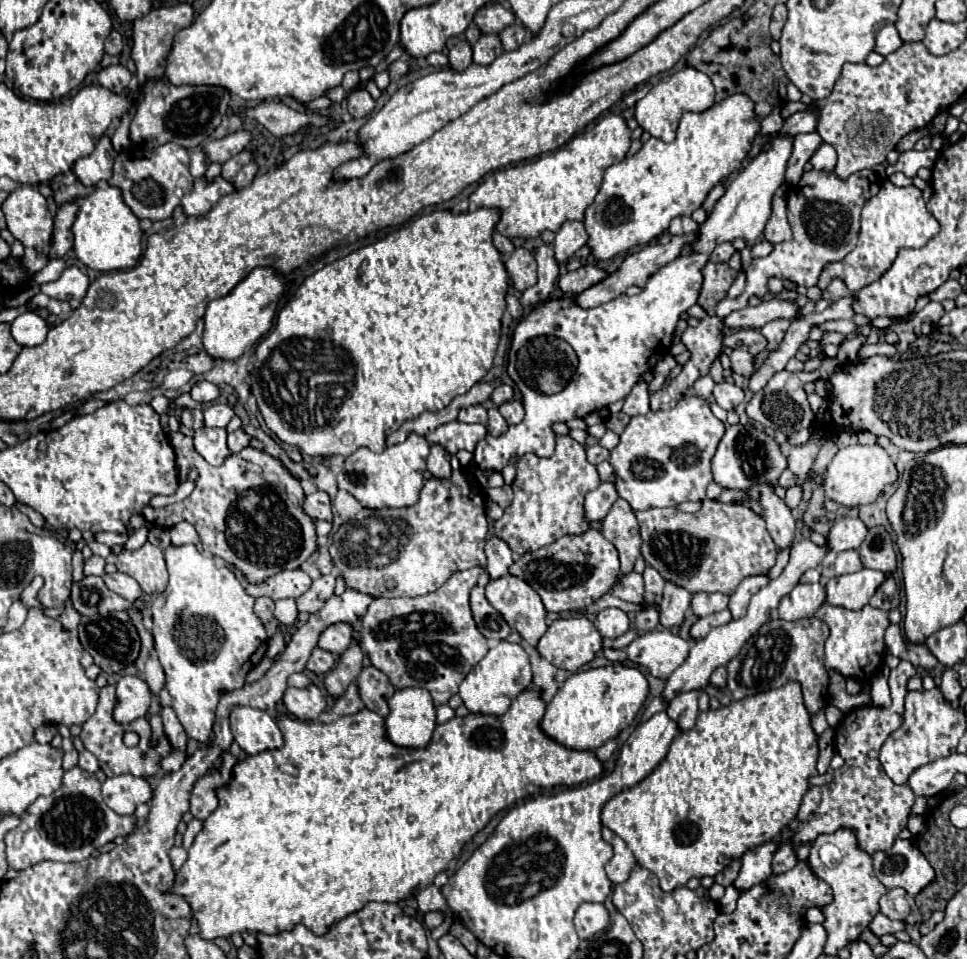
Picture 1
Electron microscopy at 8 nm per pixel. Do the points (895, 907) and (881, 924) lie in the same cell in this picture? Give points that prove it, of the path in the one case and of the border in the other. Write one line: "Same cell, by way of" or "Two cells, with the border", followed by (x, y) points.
Two cells, with the border (880, 913), (885, 914), (891, 920), (904, 921)

